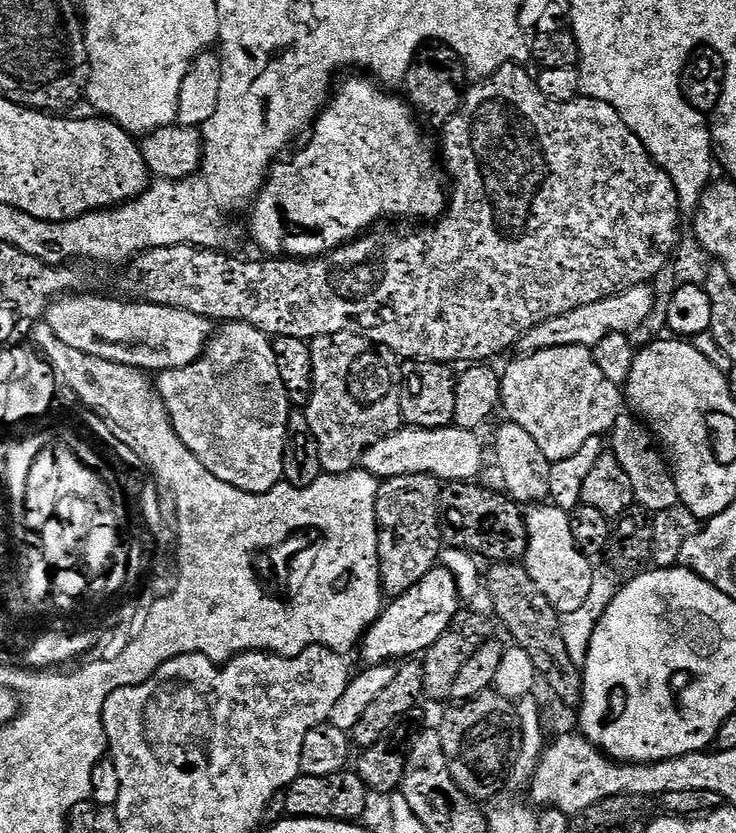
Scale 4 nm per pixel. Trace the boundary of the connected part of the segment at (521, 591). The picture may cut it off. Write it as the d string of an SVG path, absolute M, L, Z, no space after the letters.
M496 562L486 572L486 596L492 602L494 616L504 623L504 628L513 636L515 647L526 650L530 654L530 662L534 662L537 673L543 683L570 710L580 707L584 699L584 678L581 669L566 654L566 642L560 629L561 615L546 602L546 594L534 586L530 574L520 562Z

